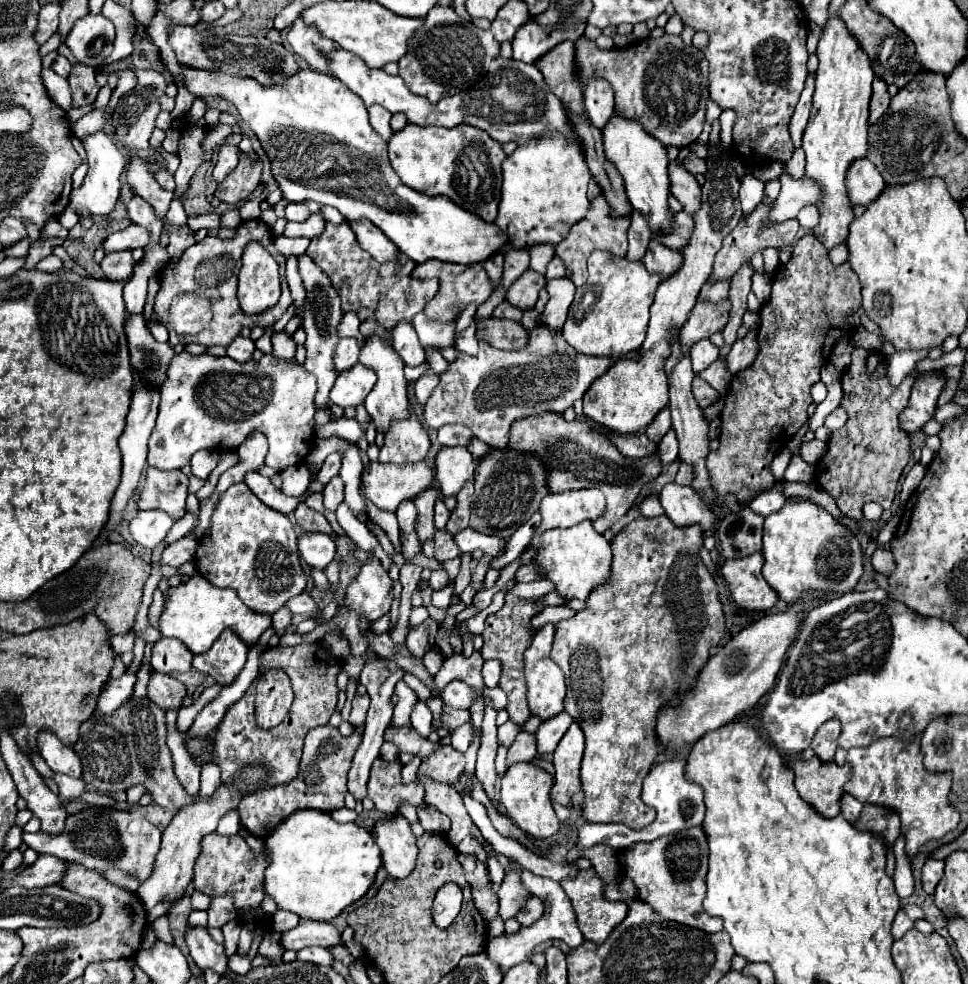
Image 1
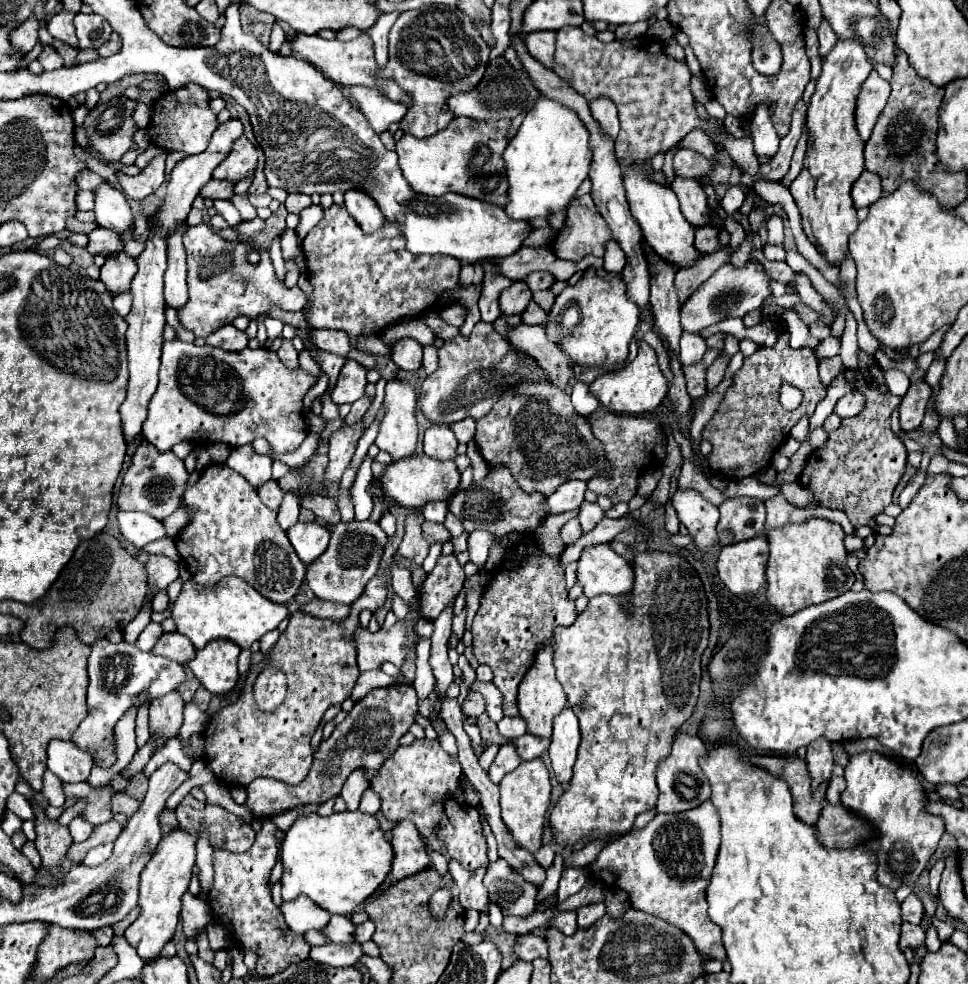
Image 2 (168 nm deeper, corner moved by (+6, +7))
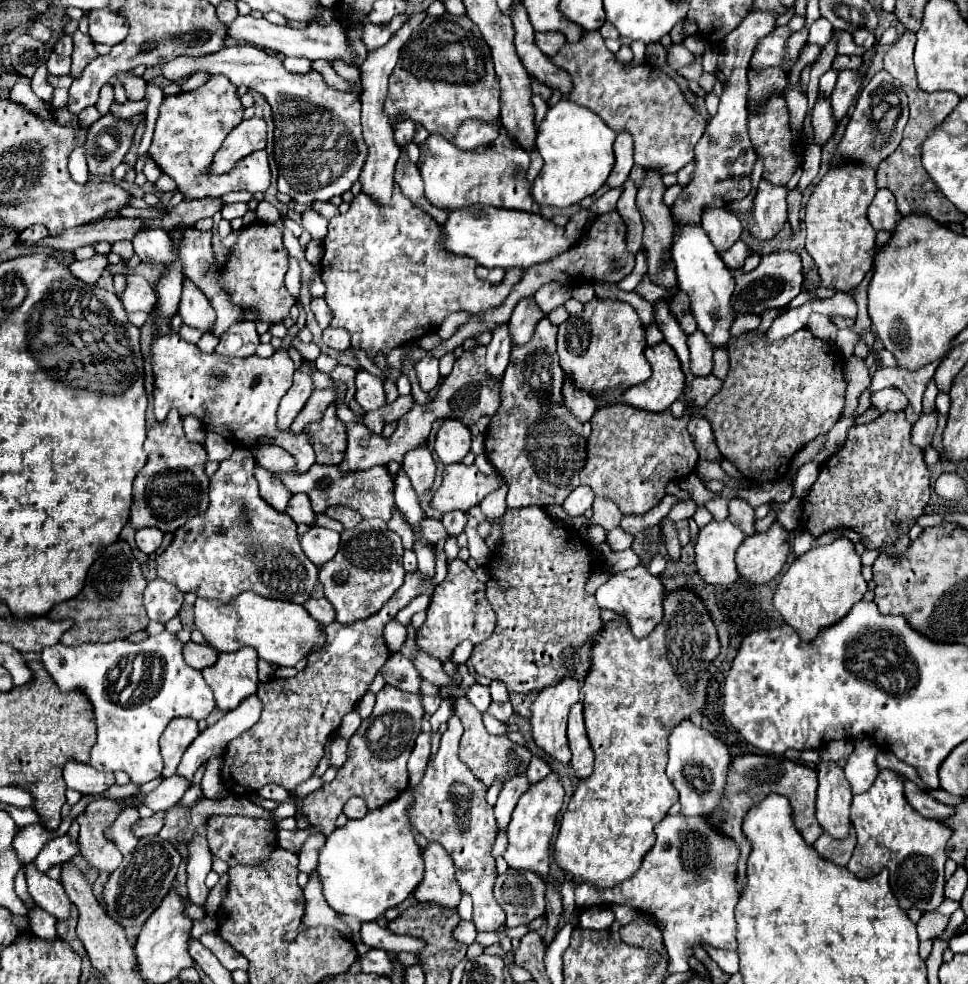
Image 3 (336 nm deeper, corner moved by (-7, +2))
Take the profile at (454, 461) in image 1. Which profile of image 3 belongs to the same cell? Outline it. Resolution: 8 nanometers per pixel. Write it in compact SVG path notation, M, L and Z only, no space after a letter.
M449 419L441 423L435 439L435 451L445 465L459 463L469 453L469 447L471 447L471 433L461 421Z

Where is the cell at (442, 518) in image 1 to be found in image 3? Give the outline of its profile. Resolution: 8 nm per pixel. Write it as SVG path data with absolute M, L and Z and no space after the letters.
M453 511L453 513L445 513L443 519L441 519L445 531L451 535L451 537L457 537L463 529L465 529L465 523L467 523L467 517L465 513L461 511Z

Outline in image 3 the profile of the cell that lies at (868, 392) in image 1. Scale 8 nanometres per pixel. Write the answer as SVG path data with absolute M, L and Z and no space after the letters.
M883 413L879 419L867 425L853 425L847 433L845 445L821 465L819 479L813 483L807 497L801 501L801 525L813 537L819 537L831 529L853 529L861 535L867 549L881 549L889 557L901 557L911 545L909 529L915 525L917 517L925 513L931 495L929 469L923 461L923 451L911 443L911 423L905 421L905 413Z

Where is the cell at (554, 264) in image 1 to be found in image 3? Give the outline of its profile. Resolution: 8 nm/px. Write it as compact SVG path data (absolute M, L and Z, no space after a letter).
M551 283L551 285L543 285L537 293L535 293L535 303L539 305L539 309L549 315L555 307L563 305L567 299L571 299L571 287L563 287L559 283Z

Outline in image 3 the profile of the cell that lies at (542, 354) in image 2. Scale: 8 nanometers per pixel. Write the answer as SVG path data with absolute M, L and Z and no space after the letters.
M565 379L565 387L563 387L563 399L565 399L565 407L567 407L581 423L587 423L587 421L593 417L595 409L597 409L595 399L593 399L589 393L573 387L573 383L567 381L567 379Z

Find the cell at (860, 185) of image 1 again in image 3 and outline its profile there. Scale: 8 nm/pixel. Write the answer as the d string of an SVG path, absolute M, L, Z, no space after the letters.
M879 189L873 203L869 205L869 213L867 213L871 225L877 231L887 231L893 233L899 221L899 213L897 213L897 205L895 205L895 197L889 189Z

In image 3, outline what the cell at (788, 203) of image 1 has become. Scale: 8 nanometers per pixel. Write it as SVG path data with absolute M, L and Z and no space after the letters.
M715 347L715 355L713 355L713 375L717 375L721 381L727 377L729 371L729 357L727 351L721 347Z

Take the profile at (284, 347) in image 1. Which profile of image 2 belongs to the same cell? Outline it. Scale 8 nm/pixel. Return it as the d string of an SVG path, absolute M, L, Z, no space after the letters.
M282 340L282 346L278 350L278 358L284 362L286 368L298 368L298 352L290 340Z

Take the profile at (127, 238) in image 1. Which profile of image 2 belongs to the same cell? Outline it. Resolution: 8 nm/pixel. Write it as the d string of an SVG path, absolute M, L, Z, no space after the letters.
M96 228L88 234L88 252L90 254L102 254L102 256L110 256L120 252L120 248L124 246L124 238L108 228Z

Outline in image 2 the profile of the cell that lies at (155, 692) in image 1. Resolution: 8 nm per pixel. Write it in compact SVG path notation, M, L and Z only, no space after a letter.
M168 692L160 700L150 704L150 730L152 734L160 734L162 740L158 746L164 744L166 738L174 736L182 726L182 706L184 700L180 692Z

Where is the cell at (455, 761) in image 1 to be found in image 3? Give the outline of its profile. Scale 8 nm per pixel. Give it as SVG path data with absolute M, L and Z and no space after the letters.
M457 715L449 719L449 729L441 735L441 747L433 761L427 765L427 773L417 787L407 787L413 793L415 805L409 809L413 827L427 837L429 843L439 843L455 861L455 879L463 893L471 895L473 901L473 923L479 933L497 931L505 925L505 911L497 905L493 897L495 859L491 847L495 841L495 817L493 809L485 801L485 787L469 771L469 767L459 761L457 749L463 733L463 725Z

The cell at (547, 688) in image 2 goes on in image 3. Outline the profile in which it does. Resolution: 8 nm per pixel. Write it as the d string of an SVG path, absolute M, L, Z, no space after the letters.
M563 679L551 689L543 689L535 703L531 705L531 735L533 741L537 743L539 749L543 749L547 755L551 755L555 761L569 765L571 761L571 751L567 745L567 715L569 707L579 701L579 683L575 679Z

